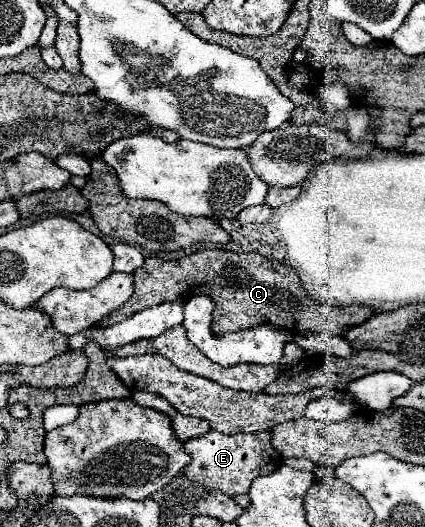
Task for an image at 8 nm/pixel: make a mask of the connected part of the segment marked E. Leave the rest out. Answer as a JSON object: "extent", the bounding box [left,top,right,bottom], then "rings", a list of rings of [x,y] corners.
{"extent":[183,430,281,496],"rings":[[[209,430],[199,438],[187,440],[185,450],[191,454],[189,466],[183,470],[185,478],[197,488],[219,490],[227,496],[247,494],[255,478],[271,474],[281,466],[281,456],[271,444],[269,430],[255,434],[233,434],[233,436]]]}

